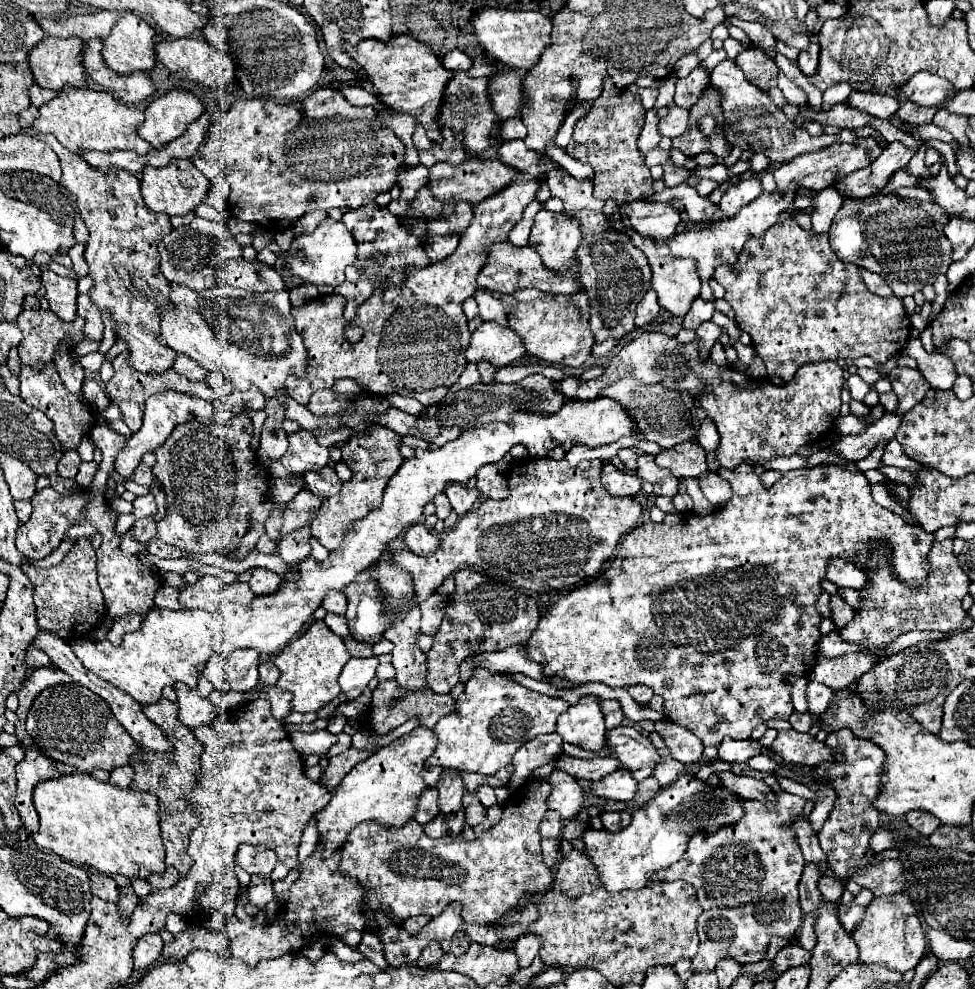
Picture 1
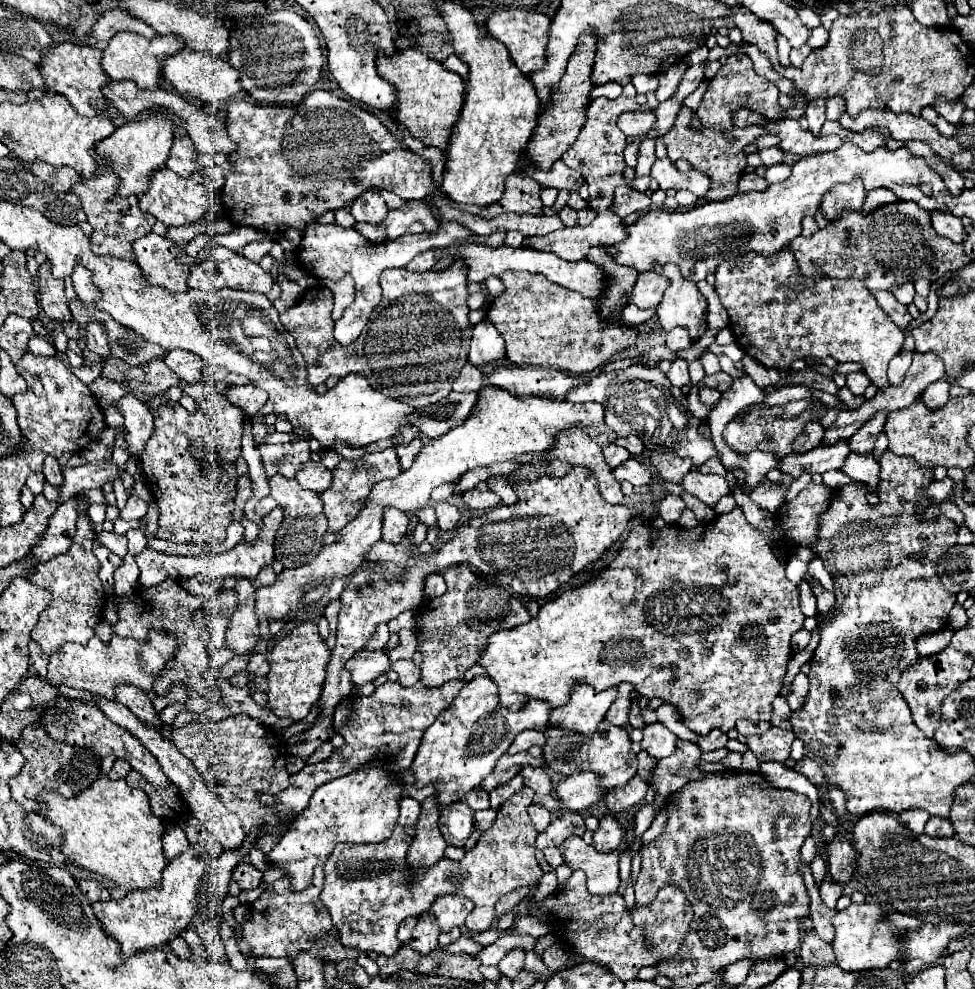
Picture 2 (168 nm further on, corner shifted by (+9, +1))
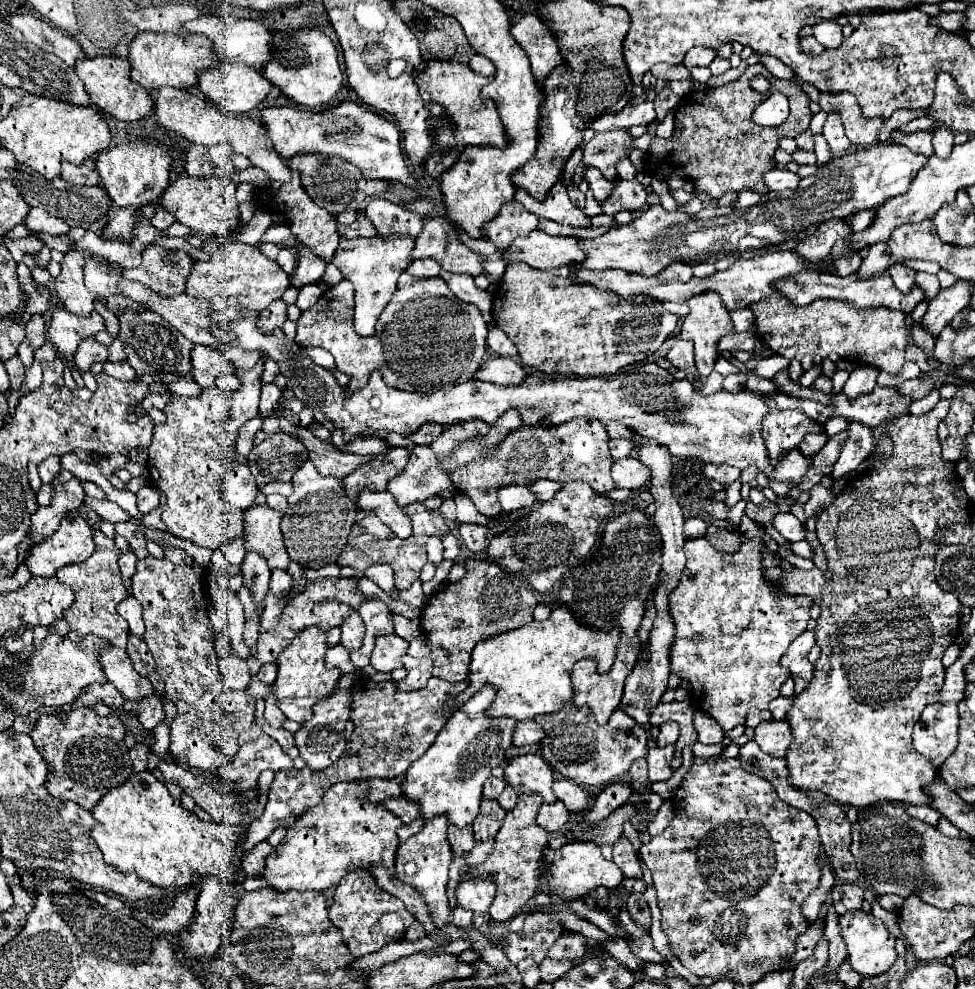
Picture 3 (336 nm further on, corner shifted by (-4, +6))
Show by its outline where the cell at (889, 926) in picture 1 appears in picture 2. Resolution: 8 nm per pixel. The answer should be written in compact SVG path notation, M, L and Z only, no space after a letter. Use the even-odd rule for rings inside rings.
M852 903L834 917L836 937L832 941L836 953L836 965L844 971L864 971L864 969L884 969L894 959L900 957L904 947L904 937L892 931L886 919L886 909L880 903Z

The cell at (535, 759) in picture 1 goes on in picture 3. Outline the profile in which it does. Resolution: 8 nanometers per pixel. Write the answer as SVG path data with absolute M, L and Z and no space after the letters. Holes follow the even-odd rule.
M535 720L517 722L517 730L513 732L513 744L515 746L527 746L527 744L539 744L543 738L543 730Z

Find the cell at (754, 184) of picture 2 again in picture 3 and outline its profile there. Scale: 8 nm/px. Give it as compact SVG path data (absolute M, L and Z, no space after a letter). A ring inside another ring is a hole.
M775 168L775 170L769 170L769 174L765 174L765 184L769 186L769 190L775 190L775 192L783 192L783 190L795 190L799 186L799 176L789 172L789 170L781 170L781 168Z

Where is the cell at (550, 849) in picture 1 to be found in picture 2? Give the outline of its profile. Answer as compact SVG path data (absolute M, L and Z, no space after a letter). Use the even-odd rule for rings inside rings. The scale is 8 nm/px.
M562 813L558 815L550 827L546 831L542 831L538 835L538 849L546 849L546 847L552 847L552 845L560 845L570 835L582 835L586 831L586 825L584 825L584 815L580 813Z

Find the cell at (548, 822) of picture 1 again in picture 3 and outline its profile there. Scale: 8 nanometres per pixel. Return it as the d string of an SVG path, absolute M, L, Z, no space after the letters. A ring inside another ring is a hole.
M553 802L553 804L541 804L539 814L537 814L537 824L545 828L547 832L557 832L569 822L569 812L565 812L563 802Z

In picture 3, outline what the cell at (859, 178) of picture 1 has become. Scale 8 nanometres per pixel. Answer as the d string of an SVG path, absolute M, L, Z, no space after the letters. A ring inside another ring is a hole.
M823 222L815 234L807 236L801 240L801 244L795 248L795 252L805 260L805 262L817 262L817 258L825 258L825 254L831 252L833 244L843 238L845 234L851 234L851 228L843 222Z

